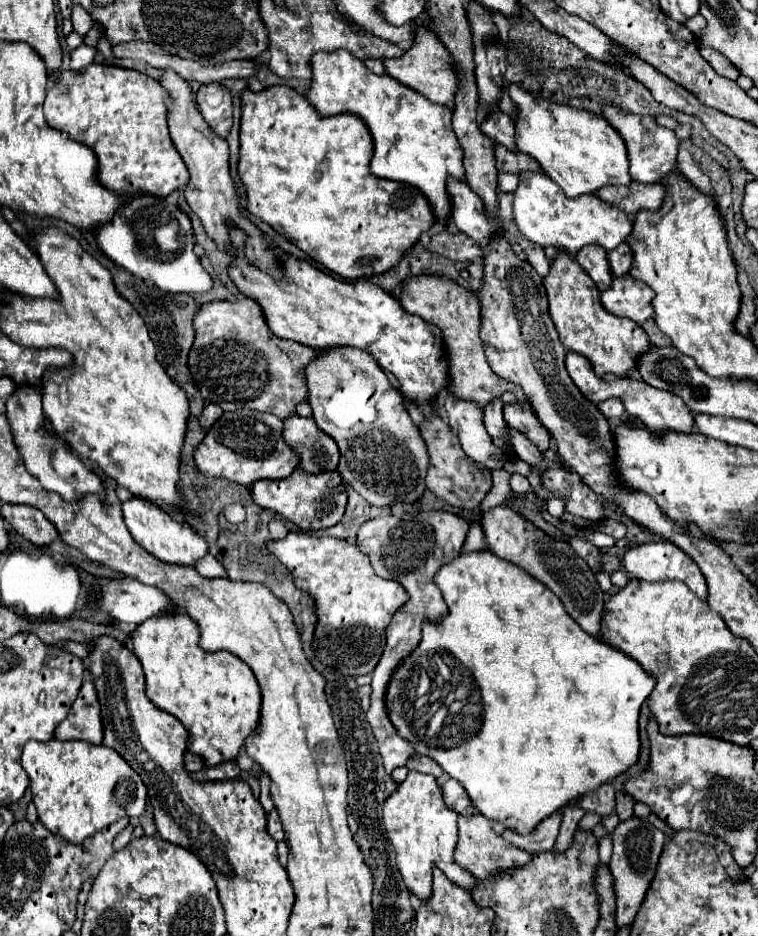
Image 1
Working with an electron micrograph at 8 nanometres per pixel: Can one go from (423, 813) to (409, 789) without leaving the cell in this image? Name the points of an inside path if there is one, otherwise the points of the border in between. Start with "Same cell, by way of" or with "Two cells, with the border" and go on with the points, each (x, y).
Same cell, by way of (418, 801)

